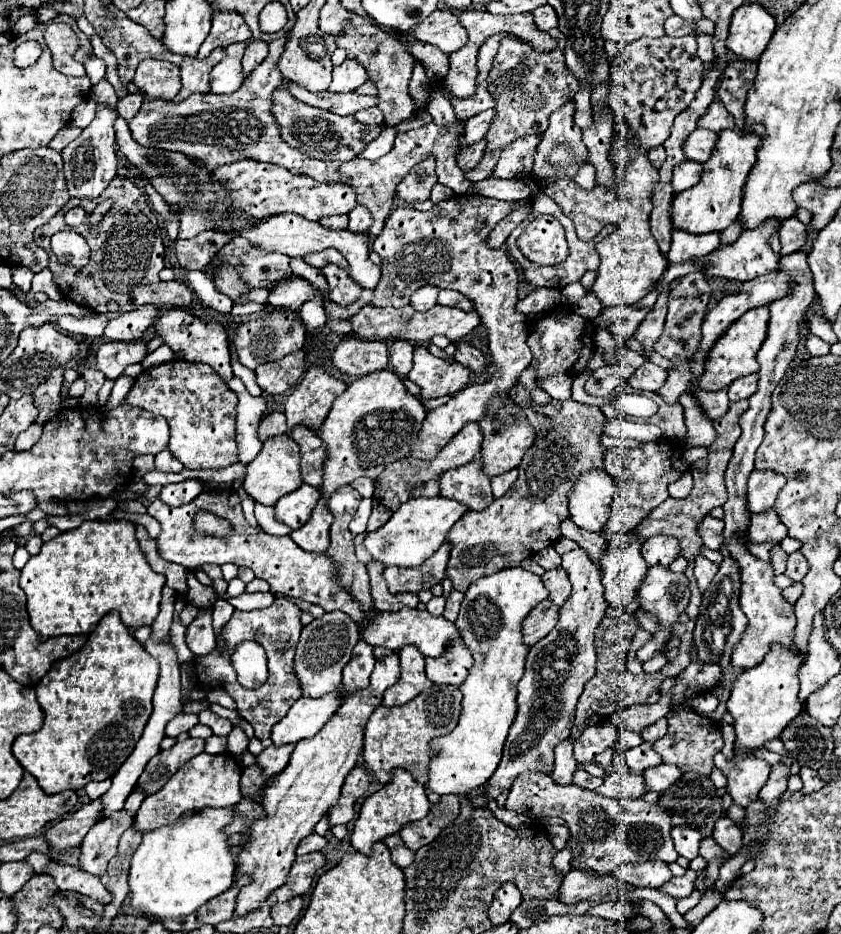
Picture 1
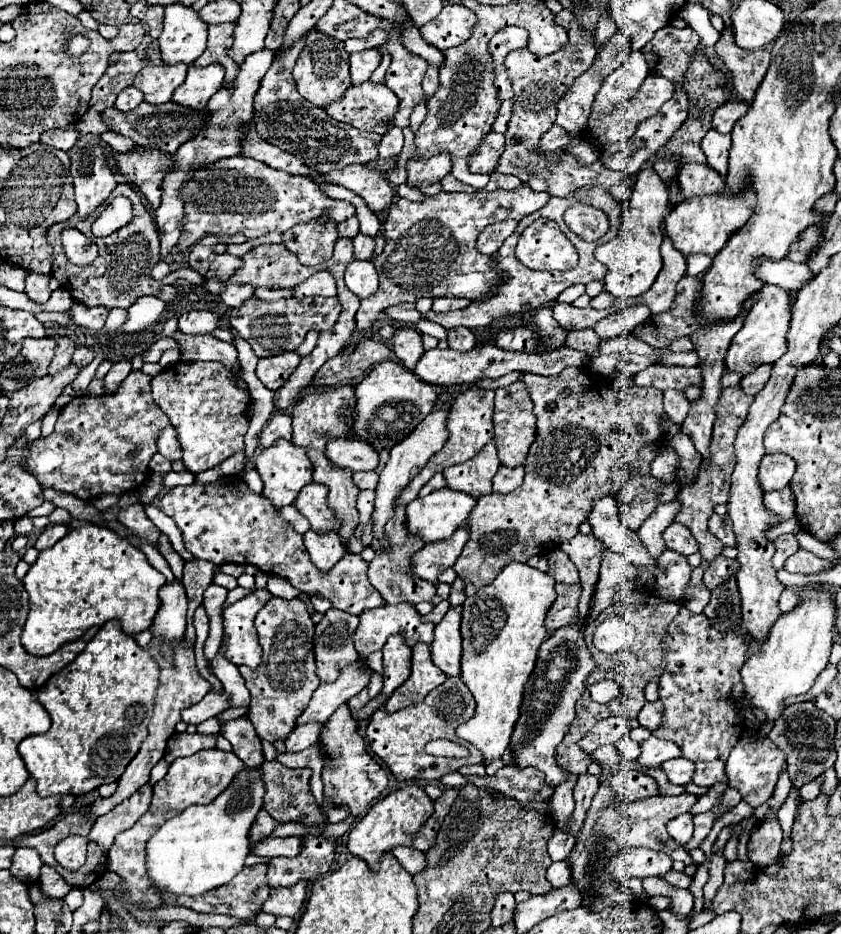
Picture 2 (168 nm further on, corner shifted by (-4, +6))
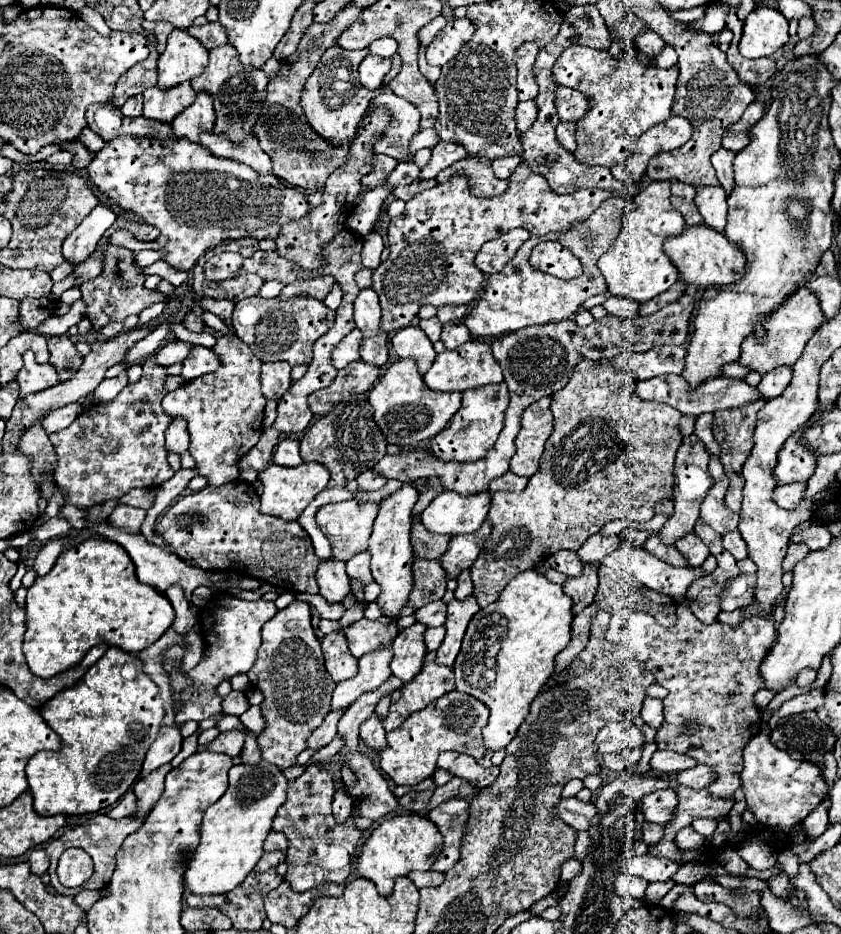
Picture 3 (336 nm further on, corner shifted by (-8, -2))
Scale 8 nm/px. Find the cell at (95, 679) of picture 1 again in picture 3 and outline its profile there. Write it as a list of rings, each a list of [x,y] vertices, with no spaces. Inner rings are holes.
[[[110,647],[94,667],[70,689],[60,691],[40,709],[44,721],[60,735],[60,751],[40,751],[26,765],[34,811],[50,815],[84,815],[114,805],[136,783],[148,747],[164,719],[156,683],[142,671],[142,663]]]

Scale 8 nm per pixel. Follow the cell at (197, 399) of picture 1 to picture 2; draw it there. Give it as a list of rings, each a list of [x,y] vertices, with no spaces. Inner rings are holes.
[[[178,361],[152,377],[152,397],[178,431],[178,441],[184,451],[182,461],[190,473],[212,469],[244,449],[244,435],[248,431],[246,407],[250,397],[234,385],[230,371],[222,363]]]

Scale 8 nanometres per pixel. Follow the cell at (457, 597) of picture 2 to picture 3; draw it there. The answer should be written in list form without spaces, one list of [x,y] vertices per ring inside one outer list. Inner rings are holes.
[[[462,571],[458,575],[458,587],[454,591],[454,595],[458,599],[466,599],[472,593],[472,579],[470,579],[470,571]]]

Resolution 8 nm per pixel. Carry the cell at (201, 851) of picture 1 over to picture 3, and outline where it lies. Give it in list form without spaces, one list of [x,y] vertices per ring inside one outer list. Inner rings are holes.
[[[242,763],[230,769],[228,791],[208,807],[200,825],[200,845],[184,873],[186,889],[196,895],[228,893],[238,887],[262,857],[262,843],[272,831],[272,821],[286,801],[288,779],[282,769],[266,763]]]

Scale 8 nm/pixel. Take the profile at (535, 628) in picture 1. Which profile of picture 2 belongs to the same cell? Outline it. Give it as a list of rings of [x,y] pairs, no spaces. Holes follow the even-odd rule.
[[[556,583],[556,601],[554,605],[548,609],[544,625],[548,631],[554,631],[566,623],[574,621],[574,615],[578,615],[578,585],[562,585]]]

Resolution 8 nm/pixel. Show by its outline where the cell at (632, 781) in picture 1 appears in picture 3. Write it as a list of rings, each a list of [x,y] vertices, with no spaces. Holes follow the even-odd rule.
[[[660,789],[642,799],[642,813],[644,819],[650,823],[668,825],[672,821],[676,807],[678,807],[678,795],[674,789]]]

